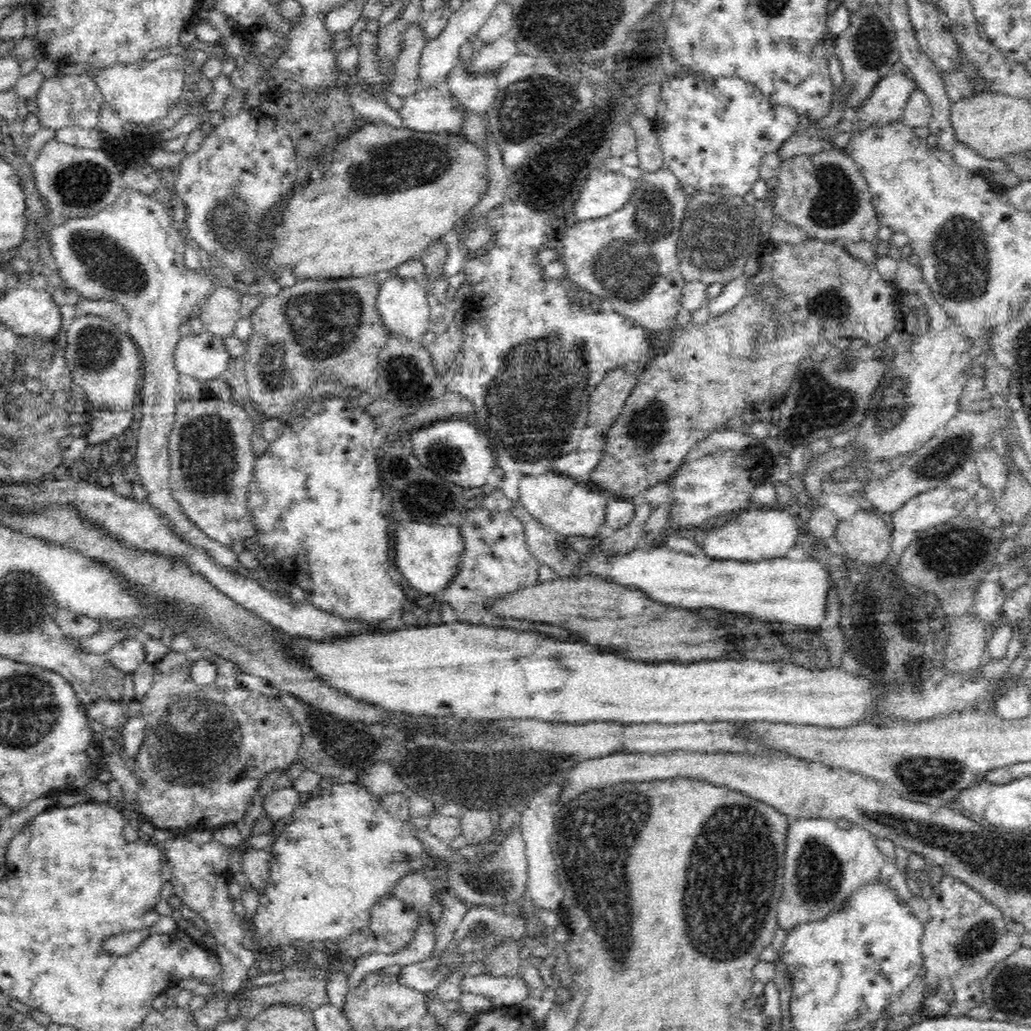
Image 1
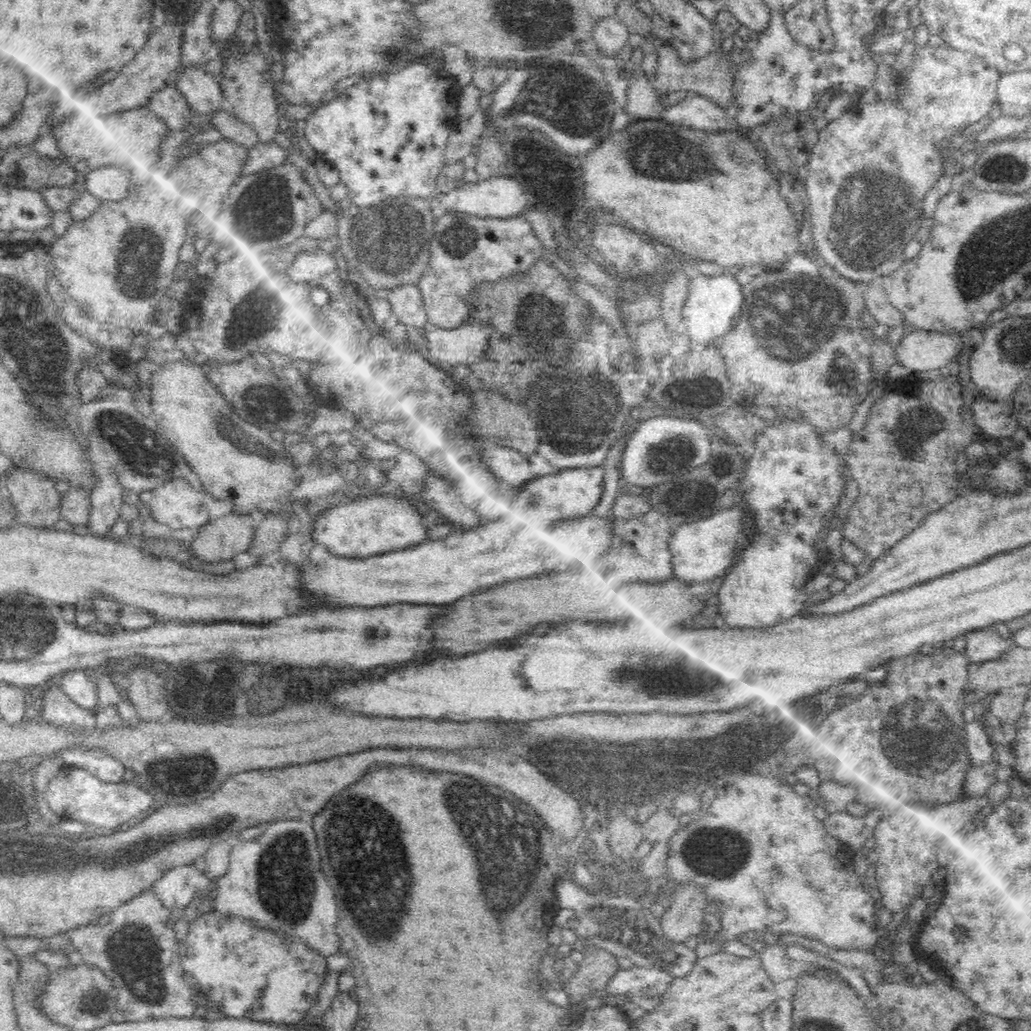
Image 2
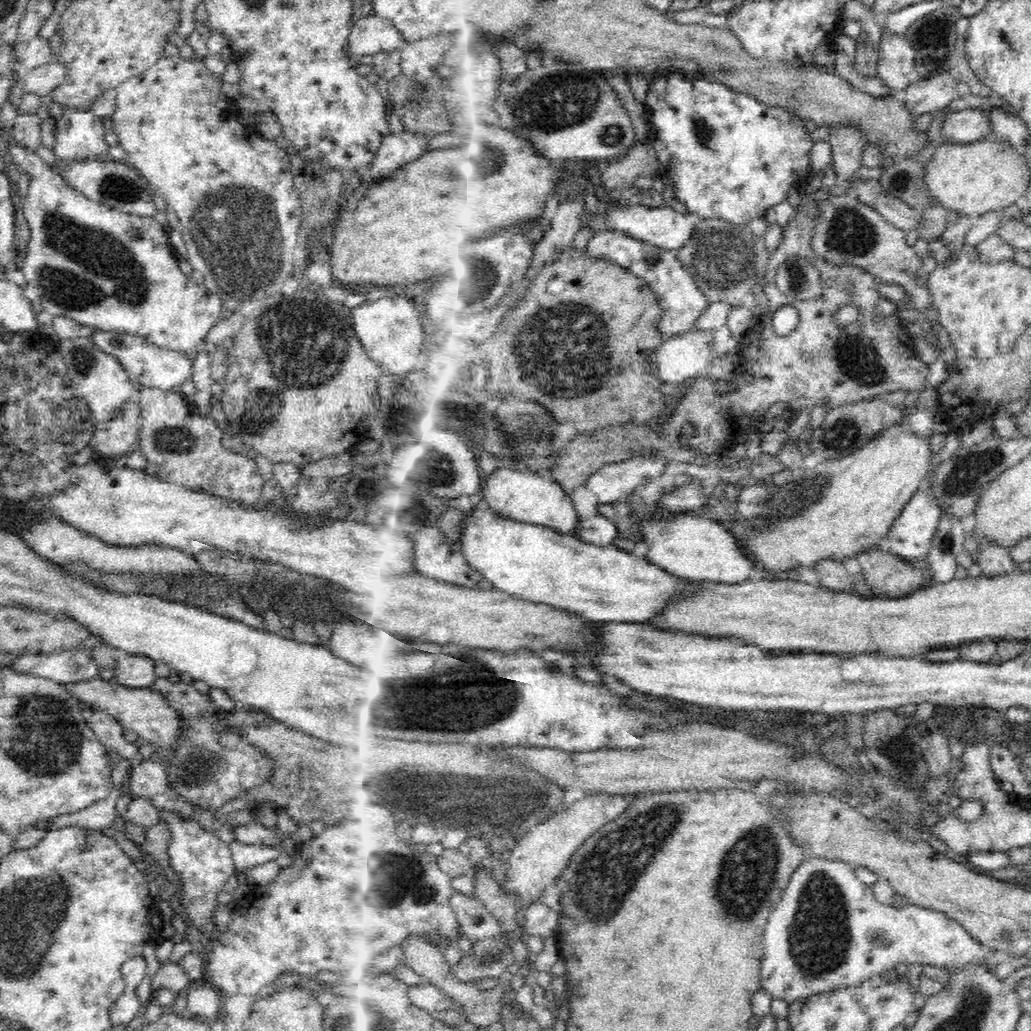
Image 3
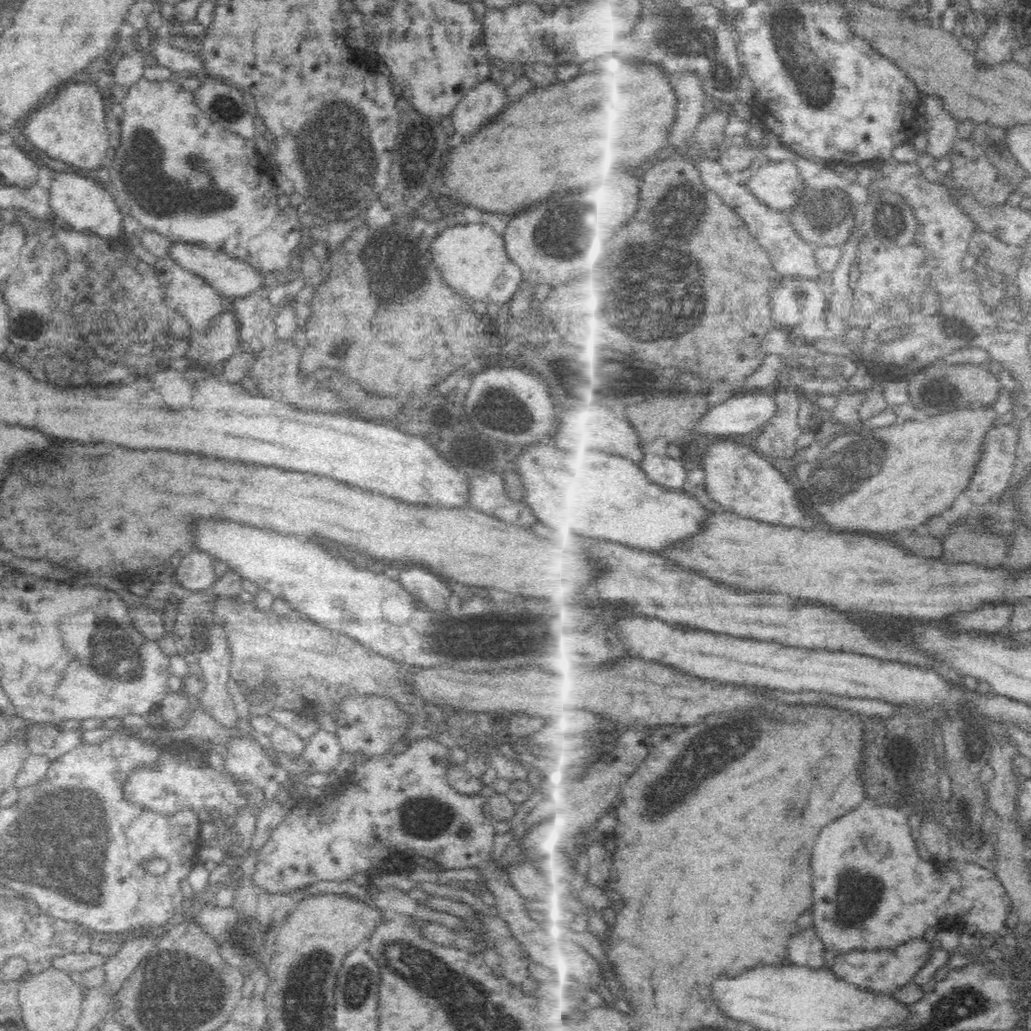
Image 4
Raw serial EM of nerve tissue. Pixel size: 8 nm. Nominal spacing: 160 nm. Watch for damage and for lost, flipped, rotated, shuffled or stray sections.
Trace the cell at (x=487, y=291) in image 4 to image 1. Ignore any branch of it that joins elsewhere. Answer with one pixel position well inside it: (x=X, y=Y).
(x=405, y=305)

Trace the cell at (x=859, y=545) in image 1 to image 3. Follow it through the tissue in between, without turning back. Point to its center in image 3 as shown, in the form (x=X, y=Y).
(x=888, y=577)

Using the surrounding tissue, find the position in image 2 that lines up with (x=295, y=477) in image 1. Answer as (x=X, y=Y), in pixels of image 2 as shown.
(x=813, y=473)

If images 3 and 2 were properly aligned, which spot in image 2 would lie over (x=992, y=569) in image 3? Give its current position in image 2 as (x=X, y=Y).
(x=103, y=537)

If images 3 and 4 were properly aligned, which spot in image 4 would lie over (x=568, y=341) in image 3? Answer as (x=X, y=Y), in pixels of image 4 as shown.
(x=661, y=279)

